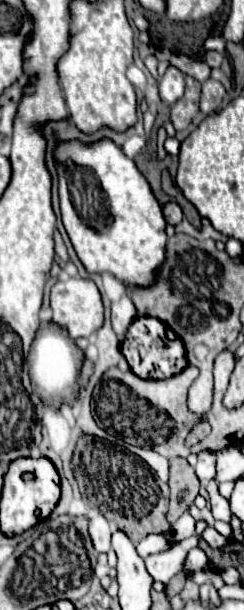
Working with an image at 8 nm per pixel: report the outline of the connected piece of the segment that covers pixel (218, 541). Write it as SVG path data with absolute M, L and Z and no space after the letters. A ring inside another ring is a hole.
M207 527L207 529L203 531L203 535L201 535L201 537L203 537L211 547L223 547L223 545L225 545L225 541L227 541L227 539L225 539L223 535L219 535L213 527Z

